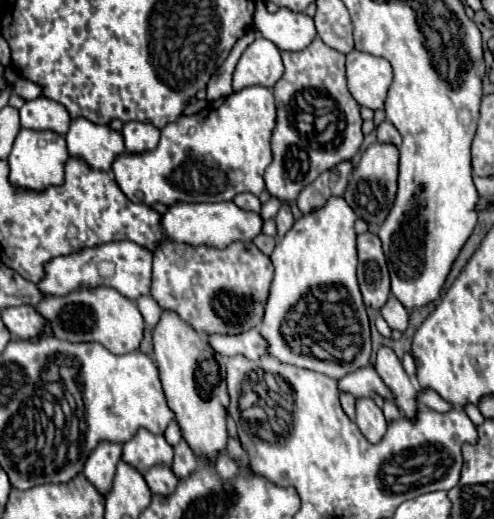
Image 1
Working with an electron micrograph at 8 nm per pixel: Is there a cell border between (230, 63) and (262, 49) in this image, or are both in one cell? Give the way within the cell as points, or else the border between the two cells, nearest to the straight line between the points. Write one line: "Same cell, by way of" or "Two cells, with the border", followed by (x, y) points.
Two cells, with the border (235, 91), (232, 82), (236, 64), (238, 64), (238, 60), (240, 60), (244, 50), (257, 38), (257, 35)

